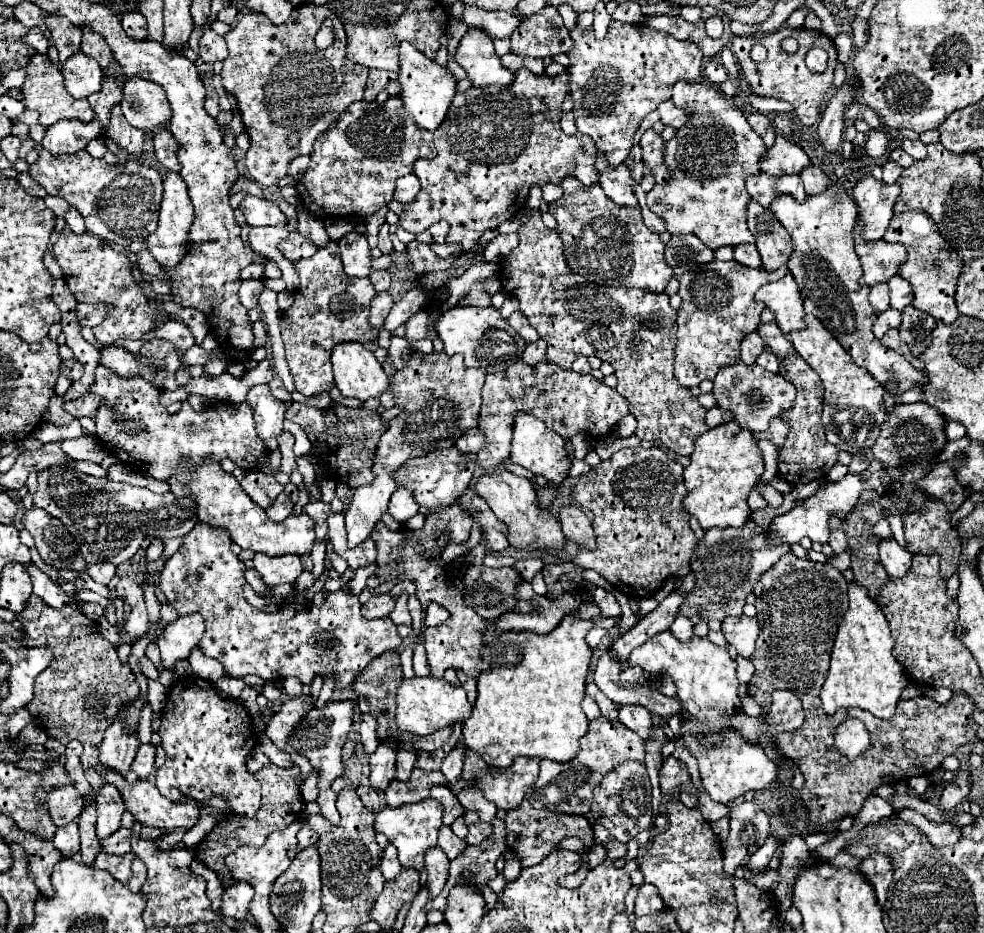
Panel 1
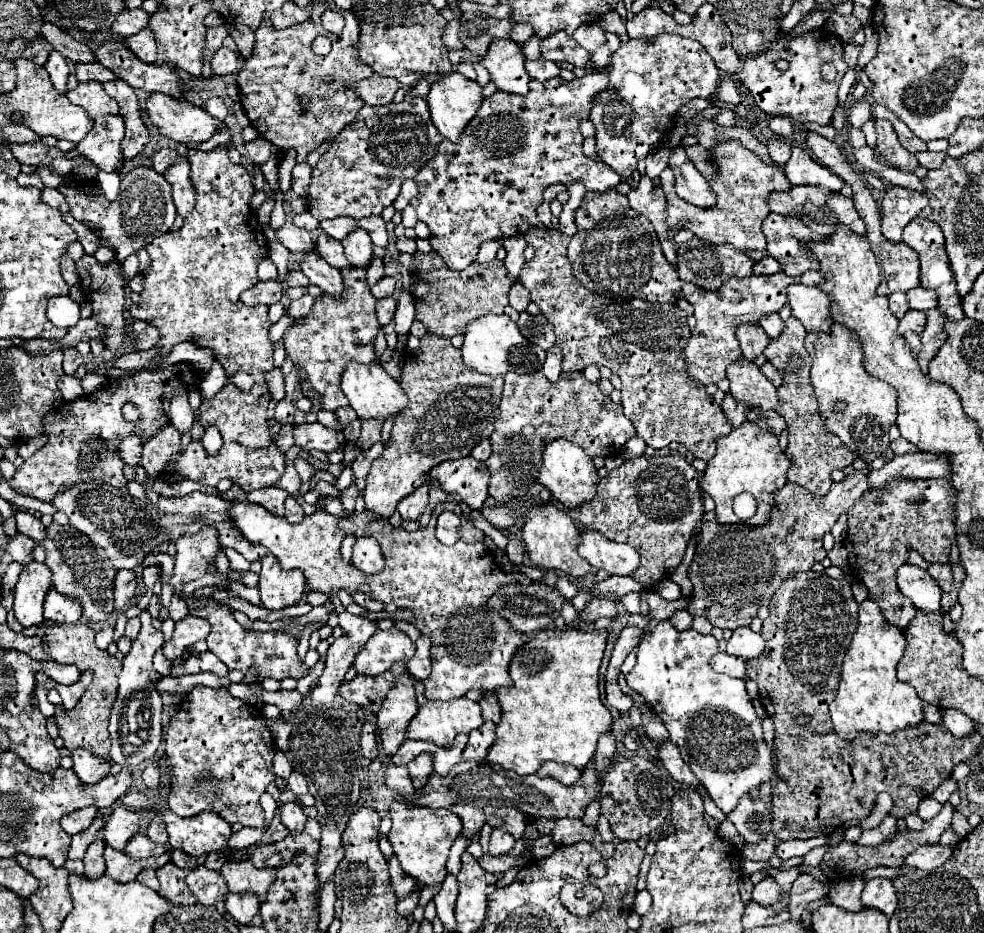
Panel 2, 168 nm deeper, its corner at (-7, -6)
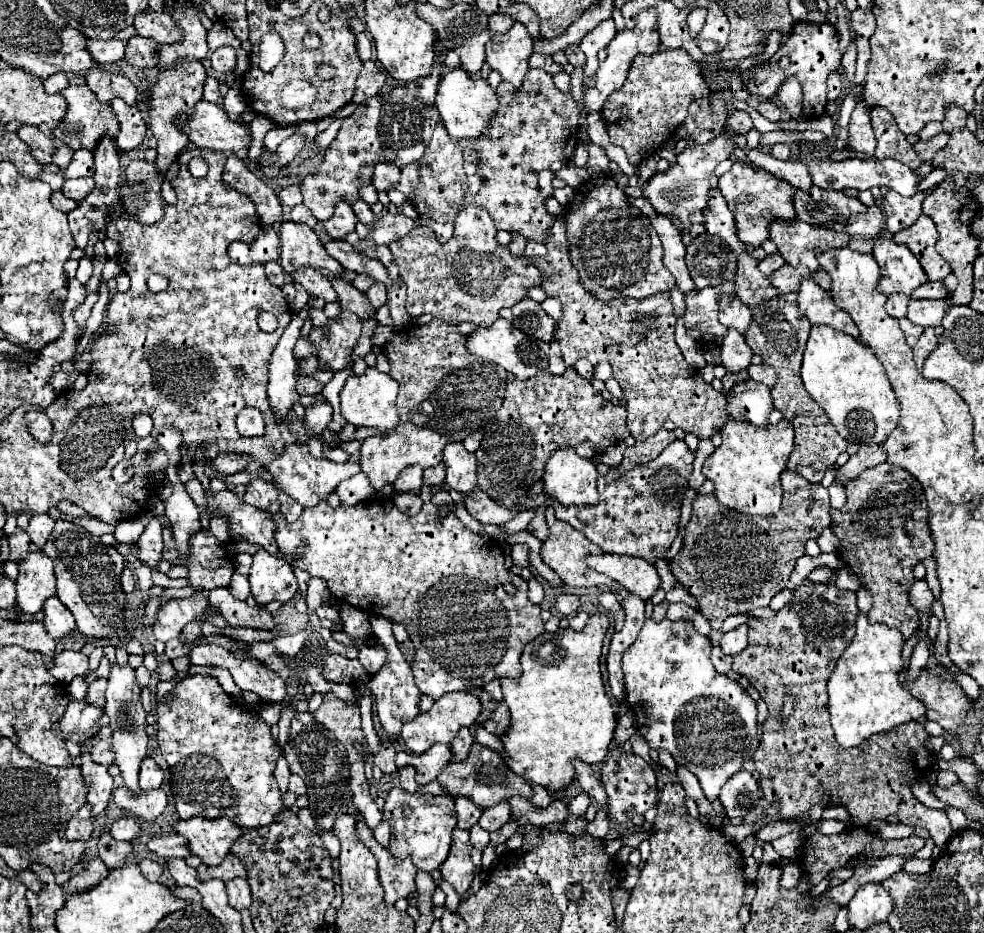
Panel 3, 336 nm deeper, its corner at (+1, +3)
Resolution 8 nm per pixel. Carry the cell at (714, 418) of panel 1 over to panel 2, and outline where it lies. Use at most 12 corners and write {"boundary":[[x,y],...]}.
{"boundary":[[725,394],[721,402],[725,416],[735,428],[747,420],[745,402]]}

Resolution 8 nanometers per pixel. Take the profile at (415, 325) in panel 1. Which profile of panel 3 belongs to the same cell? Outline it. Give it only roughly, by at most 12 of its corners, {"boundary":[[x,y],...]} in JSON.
{"boundary":[[469,205],[389,243],[407,313],[491,325],[541,283]]}

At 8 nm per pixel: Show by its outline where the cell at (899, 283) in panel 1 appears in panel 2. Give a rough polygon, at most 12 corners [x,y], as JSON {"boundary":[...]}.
{"boundary":[[927,288],[907,292],[913,310],[931,310],[939,304],[937,292]]}

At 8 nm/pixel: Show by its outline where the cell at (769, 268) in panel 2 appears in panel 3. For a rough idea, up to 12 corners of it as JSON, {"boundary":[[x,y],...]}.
{"boundary":[[779,253],[767,255],[759,261],[759,269],[771,275],[783,265]]}

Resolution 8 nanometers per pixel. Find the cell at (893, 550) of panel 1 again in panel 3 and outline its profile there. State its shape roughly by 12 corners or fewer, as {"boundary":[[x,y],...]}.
{"boundary":[[915,579],[909,603],[921,615],[921,631],[927,629],[933,595],[925,579]]}

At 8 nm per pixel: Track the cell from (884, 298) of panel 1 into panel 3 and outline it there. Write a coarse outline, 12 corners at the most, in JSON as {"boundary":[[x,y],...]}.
{"boundary":[[889,295],[885,309],[901,319],[907,313],[905,295]]}

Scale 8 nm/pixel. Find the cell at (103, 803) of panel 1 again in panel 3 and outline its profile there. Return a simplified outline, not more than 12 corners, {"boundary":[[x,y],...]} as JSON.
{"boundary":[[133,817],[113,821],[113,839],[133,841],[139,835],[139,823]]}

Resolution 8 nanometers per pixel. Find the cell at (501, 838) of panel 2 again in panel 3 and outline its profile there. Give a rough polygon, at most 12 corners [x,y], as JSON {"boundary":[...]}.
{"boundary":[[509,805],[487,807],[479,825],[495,833],[509,821]]}

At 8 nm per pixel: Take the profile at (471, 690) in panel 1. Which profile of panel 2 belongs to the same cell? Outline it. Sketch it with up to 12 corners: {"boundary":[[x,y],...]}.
{"boundary":[[487,692],[479,704],[483,718],[497,724],[501,706],[493,692]]}

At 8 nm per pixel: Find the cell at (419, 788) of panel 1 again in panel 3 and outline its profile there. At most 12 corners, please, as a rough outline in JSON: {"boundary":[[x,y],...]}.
{"boundary":[[481,743],[437,783],[481,807],[533,797],[531,785]]}

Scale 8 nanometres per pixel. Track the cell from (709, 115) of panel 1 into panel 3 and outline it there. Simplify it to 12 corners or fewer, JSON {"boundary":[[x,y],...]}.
{"boundary":[[737,159],[719,191],[737,235],[759,247],[795,219],[795,187]]}

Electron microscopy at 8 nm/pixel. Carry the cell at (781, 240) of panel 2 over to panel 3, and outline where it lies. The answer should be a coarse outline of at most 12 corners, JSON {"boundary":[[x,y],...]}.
{"boundary":[[775,219],[769,241],[789,265],[817,271],[815,249],[847,245],[845,231]]}

